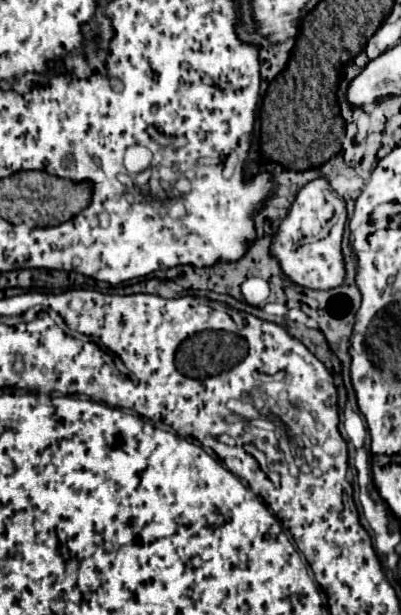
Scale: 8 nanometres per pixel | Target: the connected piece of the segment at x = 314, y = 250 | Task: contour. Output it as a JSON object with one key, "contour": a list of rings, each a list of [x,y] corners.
{"contour":[[[316,178],[300,188],[288,216],[272,240],[272,256],[278,258],[284,274],[314,290],[338,288],[344,282],[346,268],[342,256],[342,234],[346,226],[346,202],[336,196],[326,178]]]}

